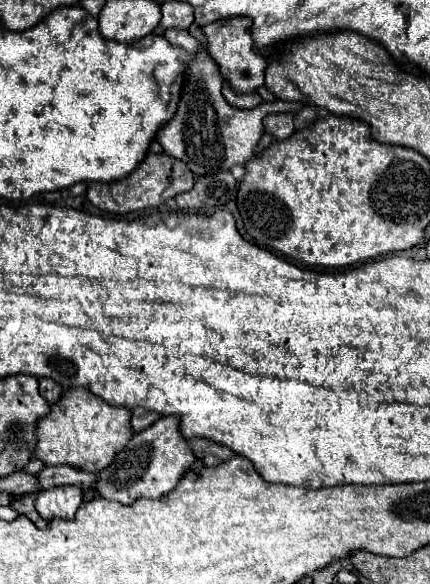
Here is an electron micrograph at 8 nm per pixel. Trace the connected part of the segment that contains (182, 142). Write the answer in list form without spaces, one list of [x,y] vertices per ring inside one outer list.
[[[193,22],[189,34],[201,42],[201,52],[193,54],[193,58],[189,60],[183,72],[183,86],[177,110],[173,118],[159,128],[155,140],[163,146],[163,150],[169,156],[183,160],[193,174],[205,176],[221,170],[231,170],[231,166],[235,164],[247,164],[265,132],[263,118],[271,113],[295,113],[304,105],[300,102],[277,100],[265,102],[253,110],[241,110],[231,106],[221,92],[223,78],[219,66],[209,56],[207,38],[203,36],[203,30]]]

